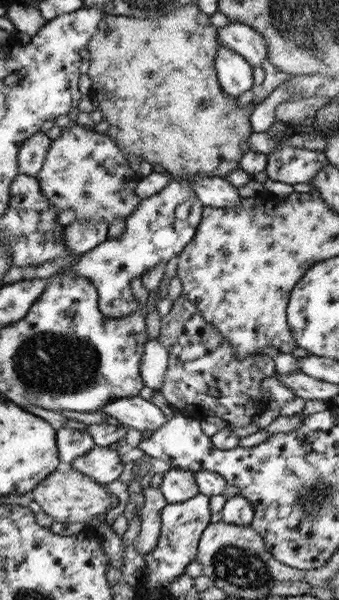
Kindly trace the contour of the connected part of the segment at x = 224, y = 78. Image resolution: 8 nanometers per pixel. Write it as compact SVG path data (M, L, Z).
M217 43L213 67L224 94L237 98L244 91L254 89L251 66L242 58L242 55L222 43Z

